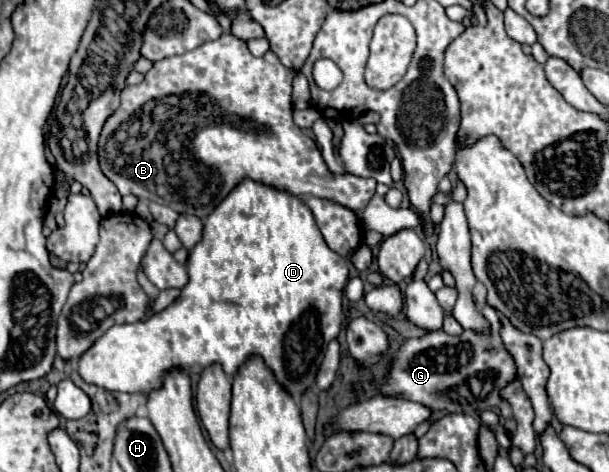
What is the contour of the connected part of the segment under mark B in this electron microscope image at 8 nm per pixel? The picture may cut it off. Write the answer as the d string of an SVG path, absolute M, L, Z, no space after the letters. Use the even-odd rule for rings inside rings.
M229 32L181 56L163 58L141 84L123 88L121 106L107 118L99 136L101 172L123 196L151 196L201 220L245 176L295 196L313 194L347 208L365 208L377 182L353 174L335 176L327 168L317 144L291 120L293 76L273 52L255 58L243 40ZM185 94L197 94L197 108L181 106ZM167 96L179 96L179 106L165 108Z

